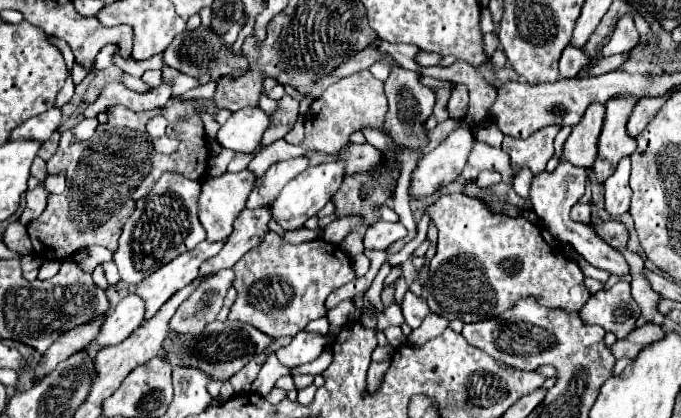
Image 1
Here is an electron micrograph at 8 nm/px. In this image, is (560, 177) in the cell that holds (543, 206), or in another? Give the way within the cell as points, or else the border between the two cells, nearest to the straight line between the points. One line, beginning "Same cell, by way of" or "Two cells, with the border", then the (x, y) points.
Same cell, by way of (548, 191)

